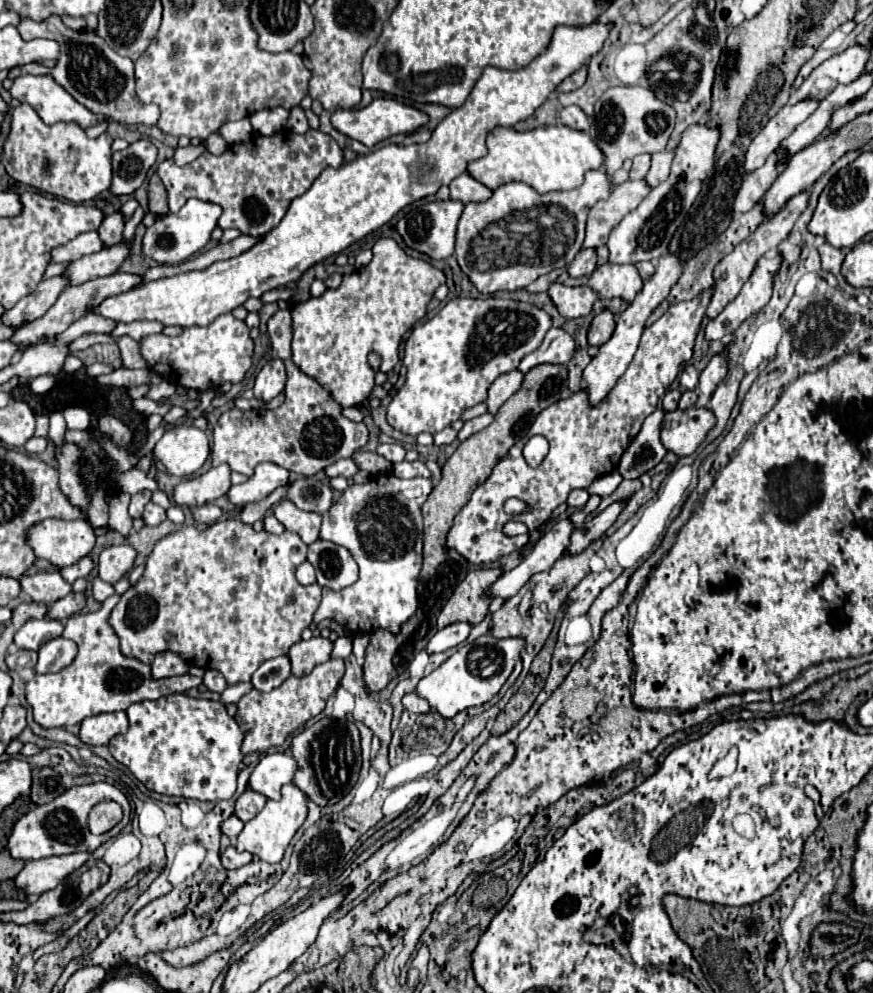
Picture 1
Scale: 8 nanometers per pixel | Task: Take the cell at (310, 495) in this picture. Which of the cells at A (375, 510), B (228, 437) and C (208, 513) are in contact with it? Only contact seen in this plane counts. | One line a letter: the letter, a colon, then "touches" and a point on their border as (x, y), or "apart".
A: touches (328, 509)
B: touches (312, 475)
C: apart

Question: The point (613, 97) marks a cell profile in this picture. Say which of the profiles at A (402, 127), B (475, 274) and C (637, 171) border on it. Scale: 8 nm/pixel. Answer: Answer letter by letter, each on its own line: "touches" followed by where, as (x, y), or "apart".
A: apart
B: touches (605, 171)
C: touches (642, 153)

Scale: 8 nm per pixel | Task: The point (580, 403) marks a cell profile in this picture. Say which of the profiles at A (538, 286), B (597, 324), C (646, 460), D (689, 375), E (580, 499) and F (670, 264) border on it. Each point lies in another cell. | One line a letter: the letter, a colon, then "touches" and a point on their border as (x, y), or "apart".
A: apart
B: apart
C: touches (635, 435)
D: touches (682, 369)
E: touches (572, 491)
F: touches (618, 377)

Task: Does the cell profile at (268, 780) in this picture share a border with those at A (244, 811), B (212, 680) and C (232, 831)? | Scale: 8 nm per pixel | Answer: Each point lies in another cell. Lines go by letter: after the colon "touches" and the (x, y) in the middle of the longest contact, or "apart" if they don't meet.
A: touches (258, 792)
B: apart
C: apart

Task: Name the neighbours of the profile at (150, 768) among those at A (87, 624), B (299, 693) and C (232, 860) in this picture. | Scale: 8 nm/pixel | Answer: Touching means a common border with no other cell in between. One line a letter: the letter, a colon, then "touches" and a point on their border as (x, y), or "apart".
A: touches (154, 699)
B: touches (243, 735)
C: apart

